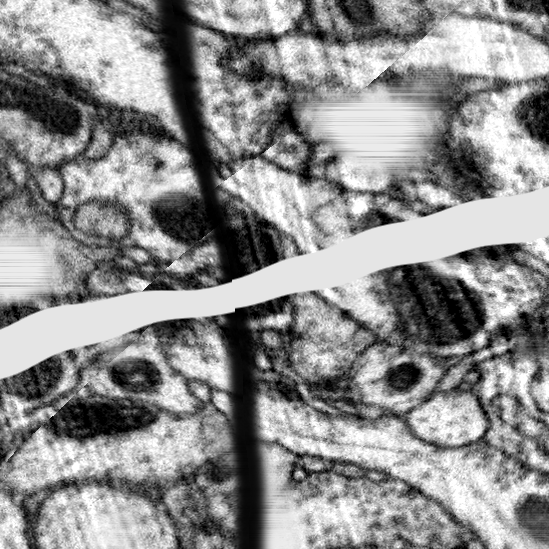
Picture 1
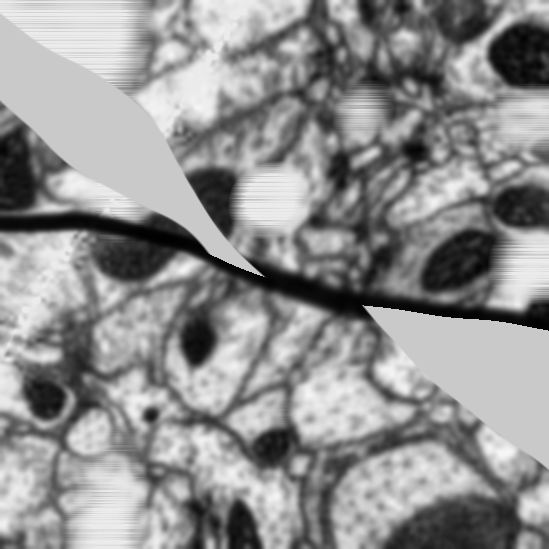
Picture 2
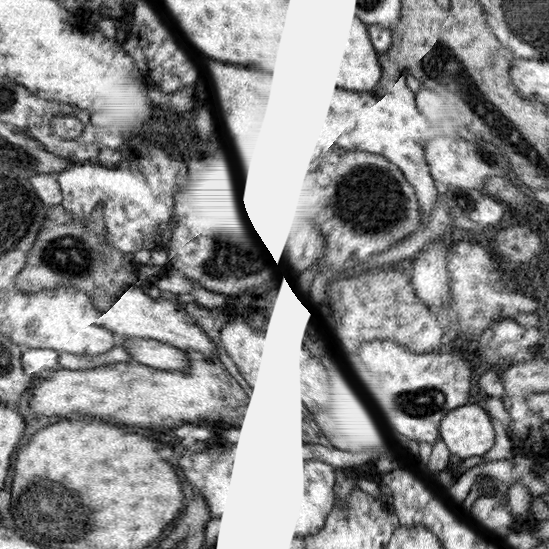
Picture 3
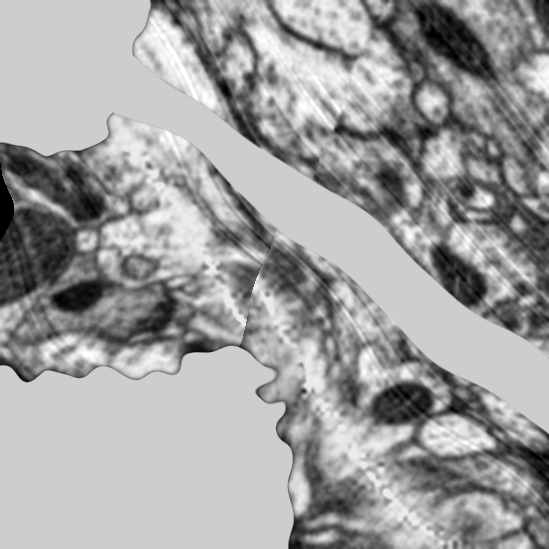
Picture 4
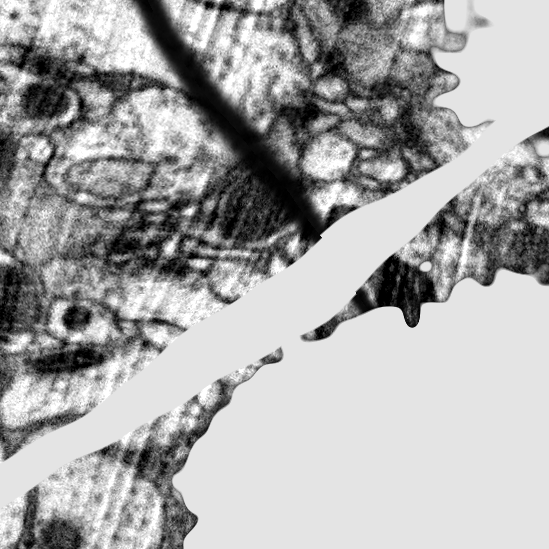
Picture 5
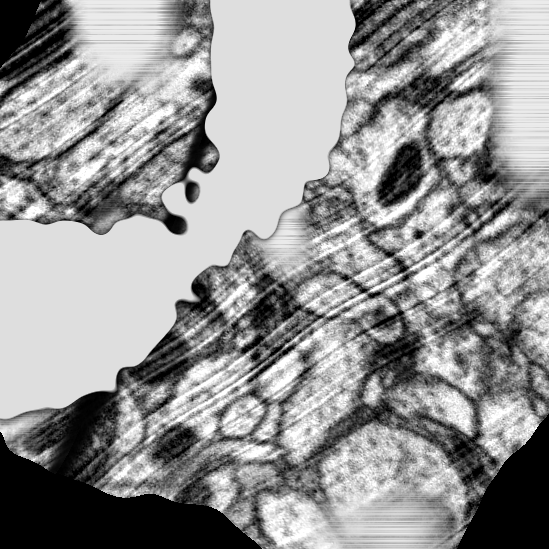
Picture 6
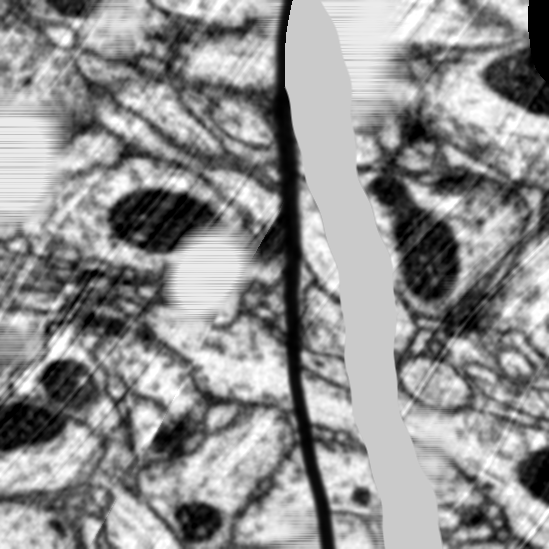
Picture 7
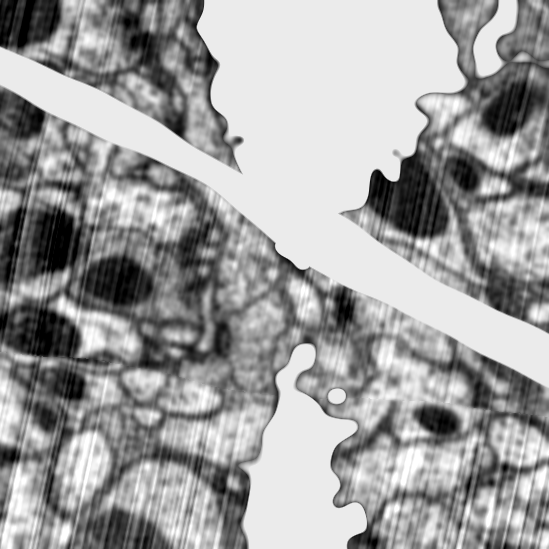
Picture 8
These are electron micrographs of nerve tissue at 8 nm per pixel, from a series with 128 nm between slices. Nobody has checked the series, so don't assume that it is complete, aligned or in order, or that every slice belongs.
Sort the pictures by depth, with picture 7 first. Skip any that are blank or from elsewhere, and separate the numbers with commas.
7, 1, 5, 4, 3, 6, 8, 2

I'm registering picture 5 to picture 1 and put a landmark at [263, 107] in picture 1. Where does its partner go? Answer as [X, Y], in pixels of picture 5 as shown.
[247, 76]

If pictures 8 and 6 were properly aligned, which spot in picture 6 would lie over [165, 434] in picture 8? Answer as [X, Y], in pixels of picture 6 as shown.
[298, 423]

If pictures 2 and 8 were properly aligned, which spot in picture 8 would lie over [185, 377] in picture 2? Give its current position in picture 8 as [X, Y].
[342, 379]

